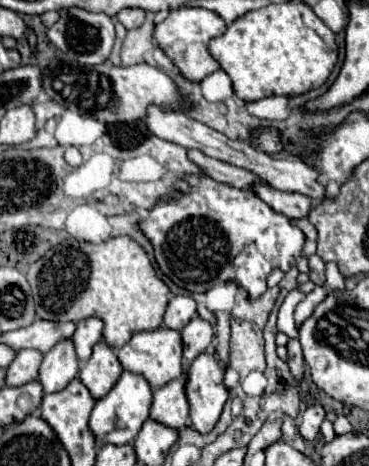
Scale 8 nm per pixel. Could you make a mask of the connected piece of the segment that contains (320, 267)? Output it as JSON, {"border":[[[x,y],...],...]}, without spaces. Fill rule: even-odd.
{"border":[[[309,255],[309,279],[315,283],[315,285],[323,285],[325,281],[325,263],[319,255]]]}

